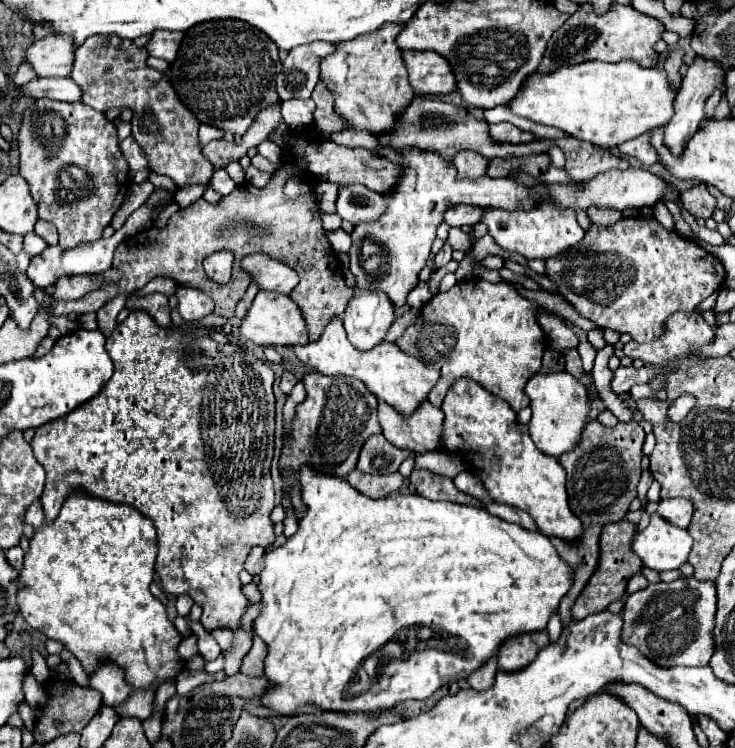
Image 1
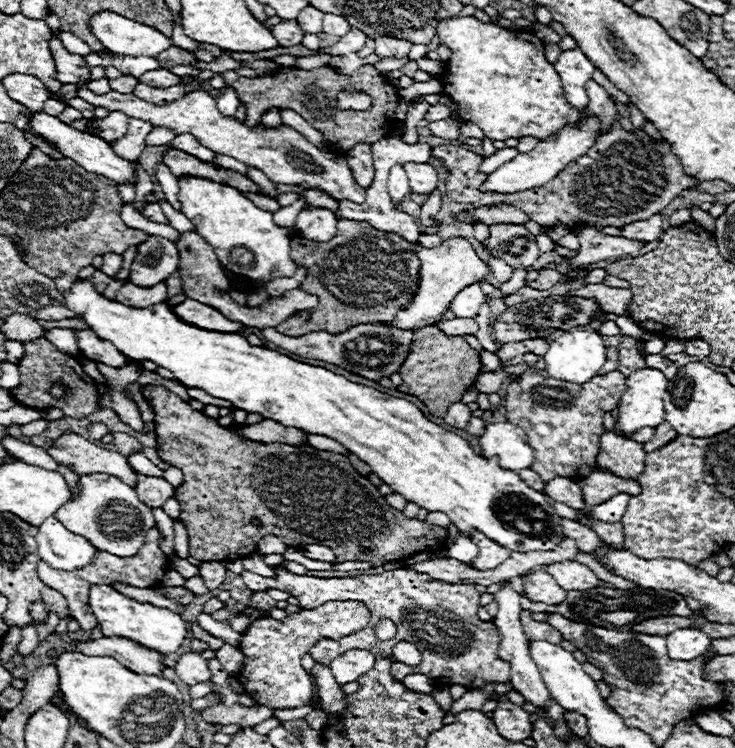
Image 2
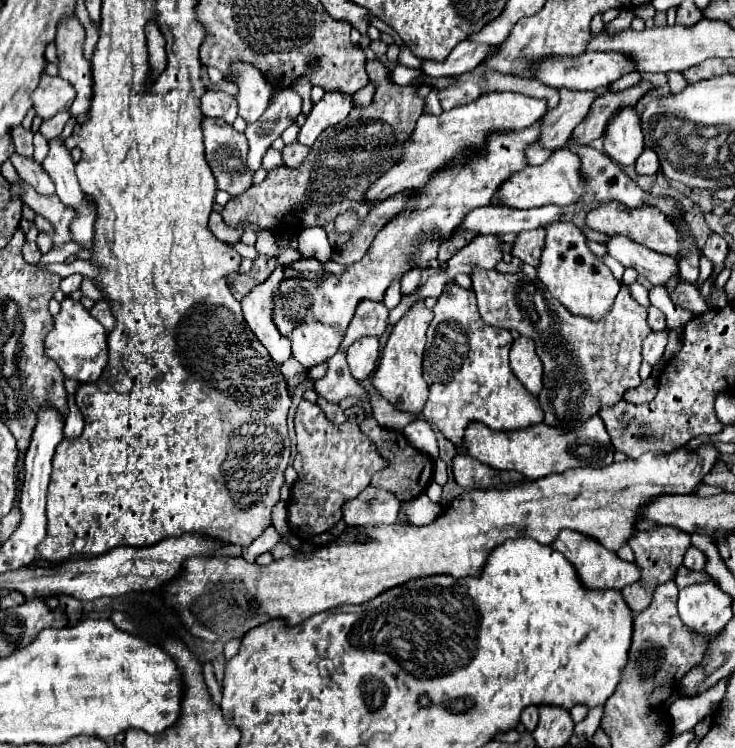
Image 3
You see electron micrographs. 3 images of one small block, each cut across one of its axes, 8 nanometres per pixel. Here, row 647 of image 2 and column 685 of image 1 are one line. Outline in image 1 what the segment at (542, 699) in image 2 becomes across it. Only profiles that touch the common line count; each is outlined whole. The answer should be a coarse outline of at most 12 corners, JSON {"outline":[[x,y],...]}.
{"outline":[[662,500],[658,514],[680,528],[692,520],[692,502]]}

